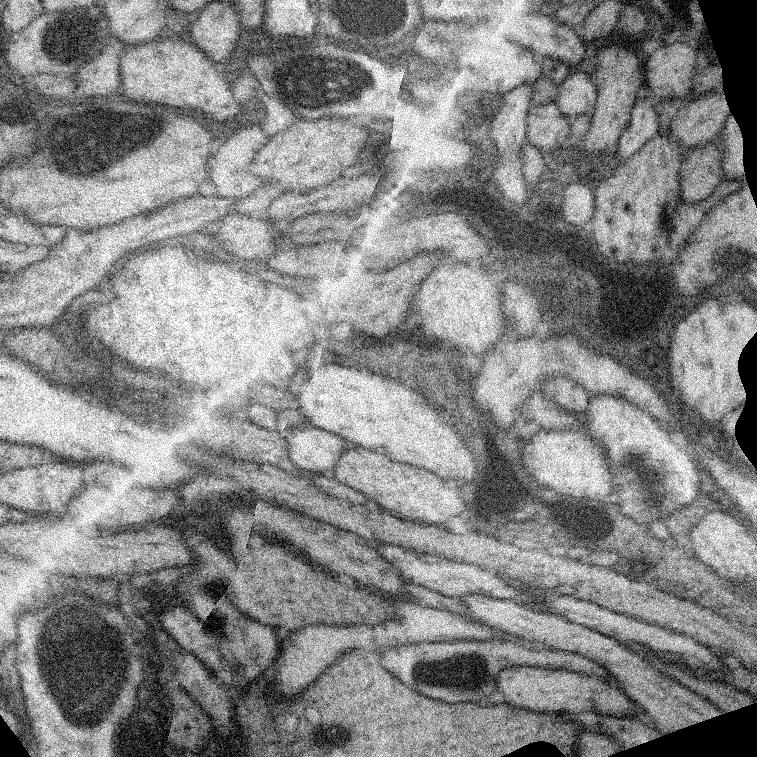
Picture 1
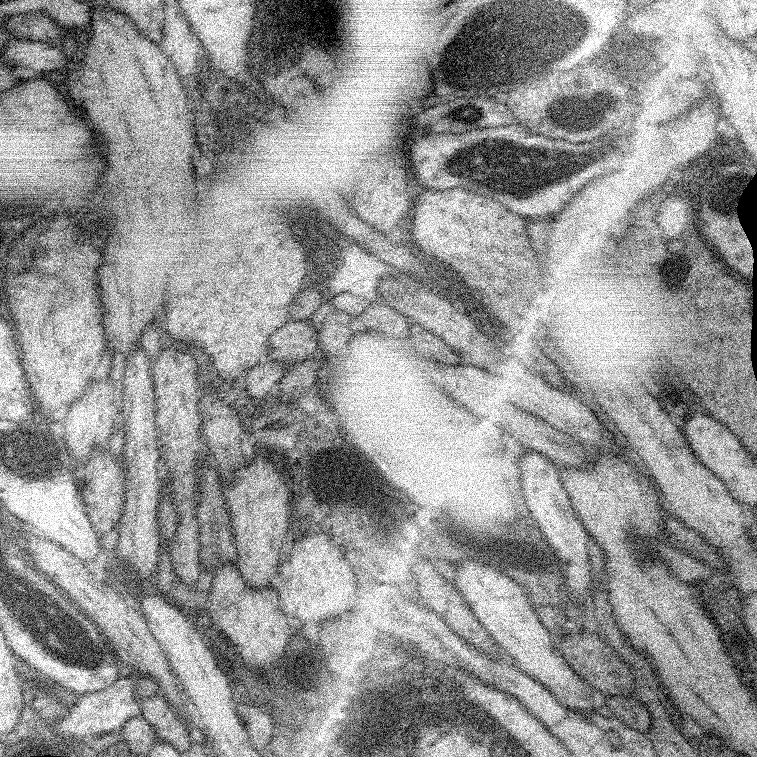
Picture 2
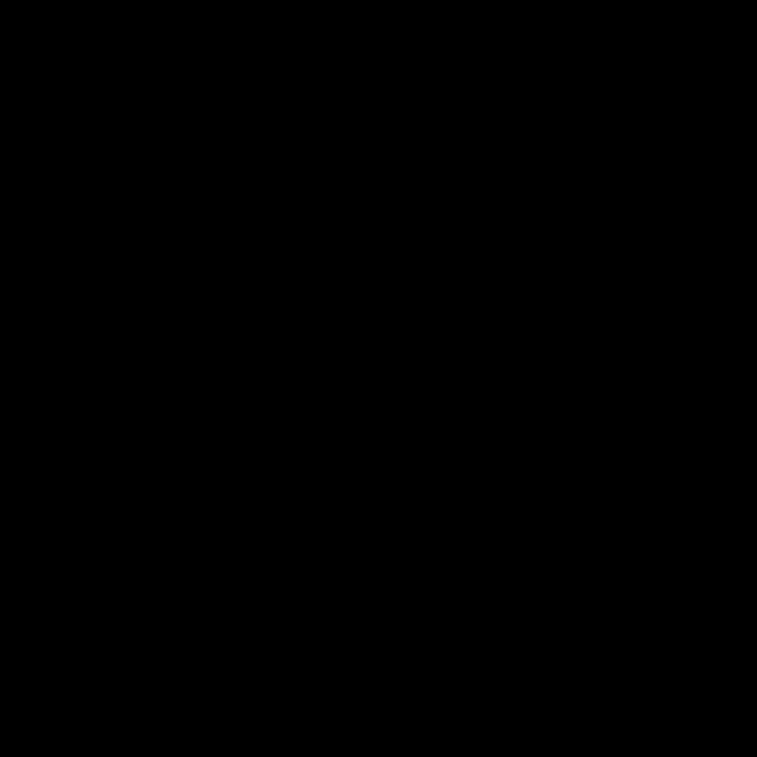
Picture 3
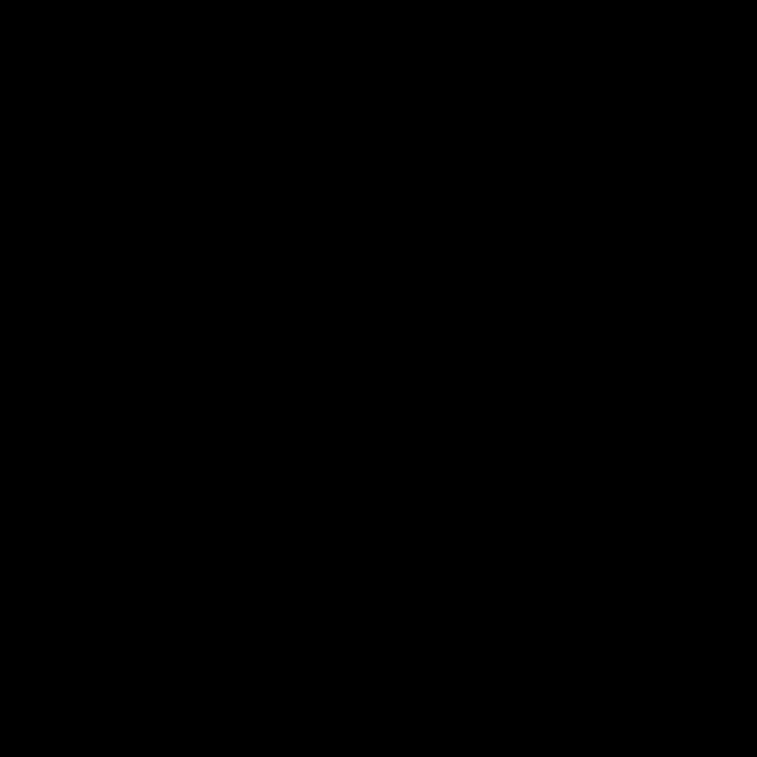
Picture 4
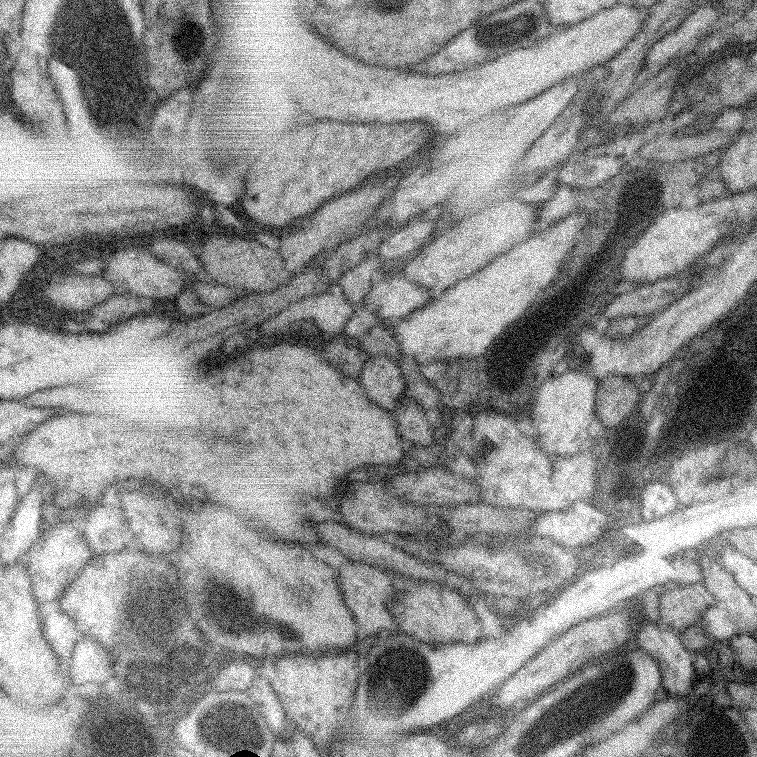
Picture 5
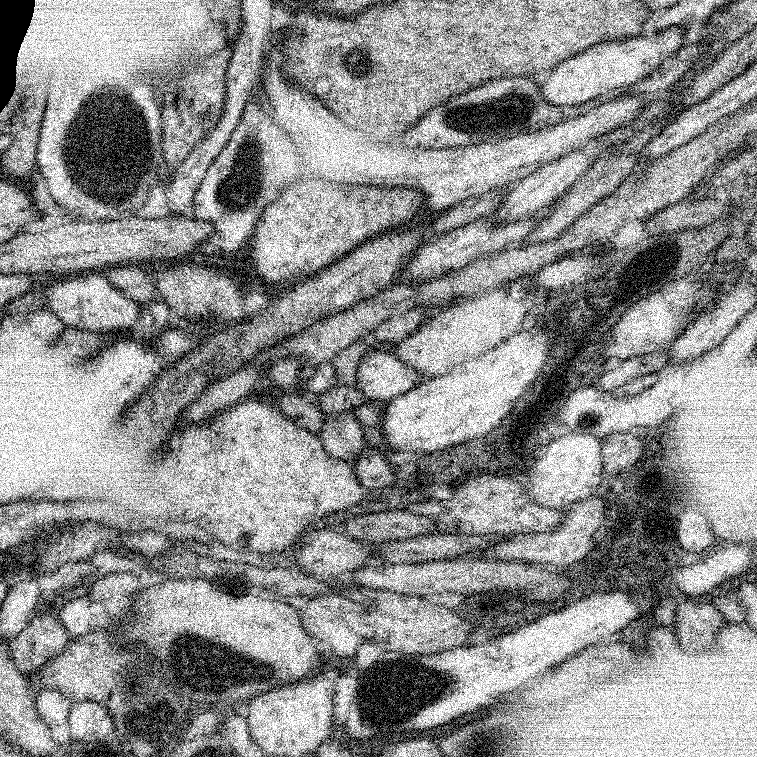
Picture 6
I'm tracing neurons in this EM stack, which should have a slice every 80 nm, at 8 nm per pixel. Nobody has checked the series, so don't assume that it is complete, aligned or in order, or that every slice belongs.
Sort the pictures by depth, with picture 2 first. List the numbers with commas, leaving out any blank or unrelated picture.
2, 5, 6, 1

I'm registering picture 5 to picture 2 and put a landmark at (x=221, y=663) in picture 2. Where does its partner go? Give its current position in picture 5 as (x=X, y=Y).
(x=632, y=549)

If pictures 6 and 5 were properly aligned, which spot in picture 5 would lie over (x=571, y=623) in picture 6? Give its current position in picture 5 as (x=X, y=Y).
(x=560, y=604)

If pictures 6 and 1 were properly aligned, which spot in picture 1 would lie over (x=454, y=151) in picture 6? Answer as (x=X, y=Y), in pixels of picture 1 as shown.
(x=417, y=641)

